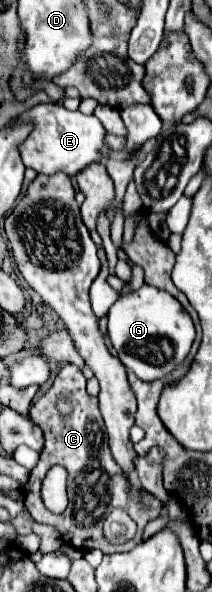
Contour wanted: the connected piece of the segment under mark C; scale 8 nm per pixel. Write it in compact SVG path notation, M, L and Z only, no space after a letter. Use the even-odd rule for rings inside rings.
M67 364L61 368L57 374L53 386L47 390L45 396L41 396L33 406L31 406L31 418L41 424L41 430L45 434L45 446L41 450L39 464L31 470L29 482L23 488L25 494L25 508L29 514L41 522L53 526L59 534L61 540L79 552L89 552L93 548L103 550L105 554L111 554L111 544L105 542L103 538L103 522L107 514L115 508L125 510L131 514L135 520L139 520L139 508L137 504L131 502L131 486L129 480L123 476L123 470L119 464L115 464L115 458L111 456L109 444L107 444L107 434L103 428L103 418L99 412L99 400L89 396L85 390L85 376L81 370L73 364ZM67 394L73 400L73 412L69 416L59 416L55 410L55 398ZM55 464L61 464L69 470L69 506L63 514L53 514L49 512L43 502L41 502L41 482L47 474L47 470Z

